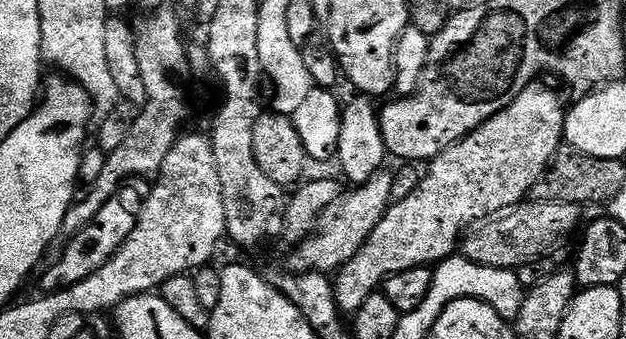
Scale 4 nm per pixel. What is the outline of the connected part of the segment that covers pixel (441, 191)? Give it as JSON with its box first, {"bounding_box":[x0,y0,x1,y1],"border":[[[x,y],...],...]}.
{"bounding_box":[335,83,566,314],"border":[[[525,83],[515,98],[502,111],[494,114],[494,118],[438,154],[427,165],[428,172],[426,168],[414,194],[405,200],[395,201],[389,207],[358,254],[354,254],[354,258],[335,273],[336,301],[341,313],[355,314],[358,306],[362,306],[370,293],[383,285],[387,276],[393,276],[402,270],[439,264],[457,251],[462,236],[460,228],[471,229],[490,216],[507,212],[531,193],[532,187],[539,182],[566,140],[566,104],[560,101],[559,94],[550,85],[540,83]]]}

